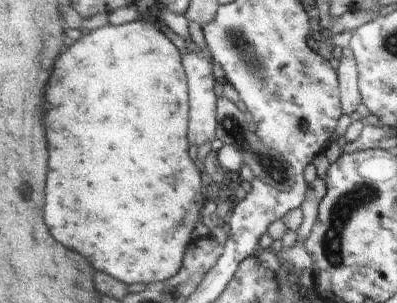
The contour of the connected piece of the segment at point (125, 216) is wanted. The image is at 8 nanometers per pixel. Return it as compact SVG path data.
M141 17L132 23L124 25L109 24L106 27L83 35L79 42L75 42L69 52L61 56L57 62L57 72L53 74L53 80L49 80L49 88L45 88L45 128L49 128L49 148L51 148L51 178L49 178L49 190L47 190L47 220L49 228L53 228L53 236L61 240L67 248L73 248L81 252L83 256L89 256L93 260L93 266L97 270L109 272L115 278L127 282L127 284L153 284L171 279L179 274L184 267L185 255L192 246L193 232L203 217L203 209L207 201L203 196L203 176L195 164L195 160L189 154L191 142L189 142L189 112L191 103L189 100L190 86L187 82L185 64L181 50L173 44L173 40L164 34L153 23L159 23L154 17Z

